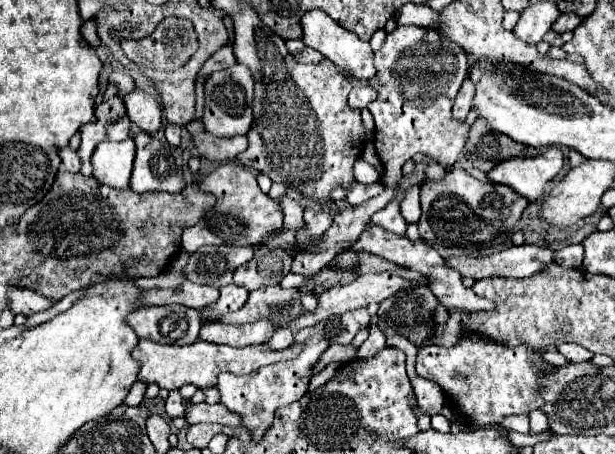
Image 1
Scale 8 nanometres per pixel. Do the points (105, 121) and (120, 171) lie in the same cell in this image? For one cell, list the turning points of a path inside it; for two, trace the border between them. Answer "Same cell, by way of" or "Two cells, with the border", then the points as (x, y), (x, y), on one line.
Two cells, with the border (92, 176), (91, 158), (97, 146), (102, 144), (102, 141), (123, 141), (124, 139), (131, 138)

